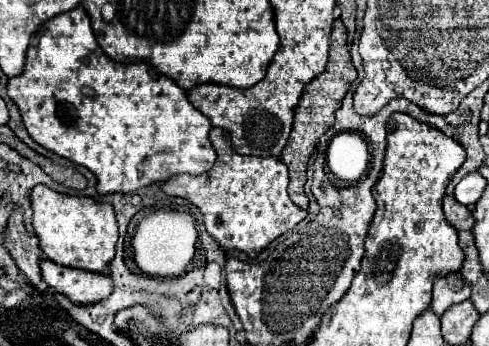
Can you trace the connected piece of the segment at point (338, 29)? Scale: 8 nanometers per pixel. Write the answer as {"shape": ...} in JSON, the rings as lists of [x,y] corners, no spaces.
{"shape":[[[335,19],[333,23],[333,33],[331,33],[331,51],[329,51],[329,63],[325,67],[323,73],[319,73],[319,77],[315,77],[313,81],[307,83],[301,101],[297,105],[295,111],[295,119],[293,119],[293,129],[289,135],[289,143],[285,145],[281,159],[283,163],[289,167],[289,197],[291,201],[301,207],[307,209],[309,207],[309,199],[303,191],[303,185],[307,181],[305,173],[307,173],[307,161],[311,157],[311,153],[315,151],[315,145],[319,141],[319,137],[335,123],[335,113],[345,97],[345,93],[349,91],[351,83],[357,79],[357,71],[351,63],[351,53],[349,53],[349,41],[347,41],[347,31],[345,25]]]}

